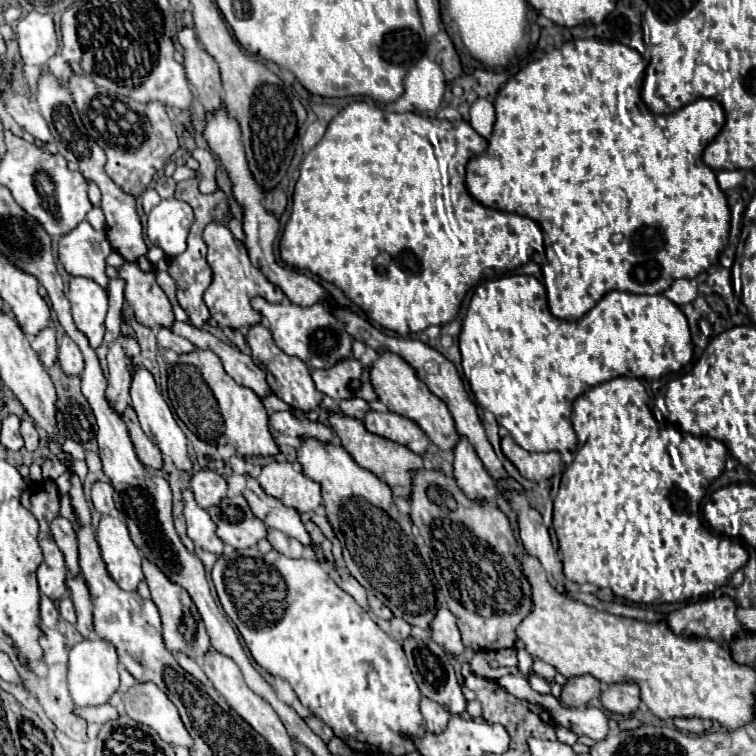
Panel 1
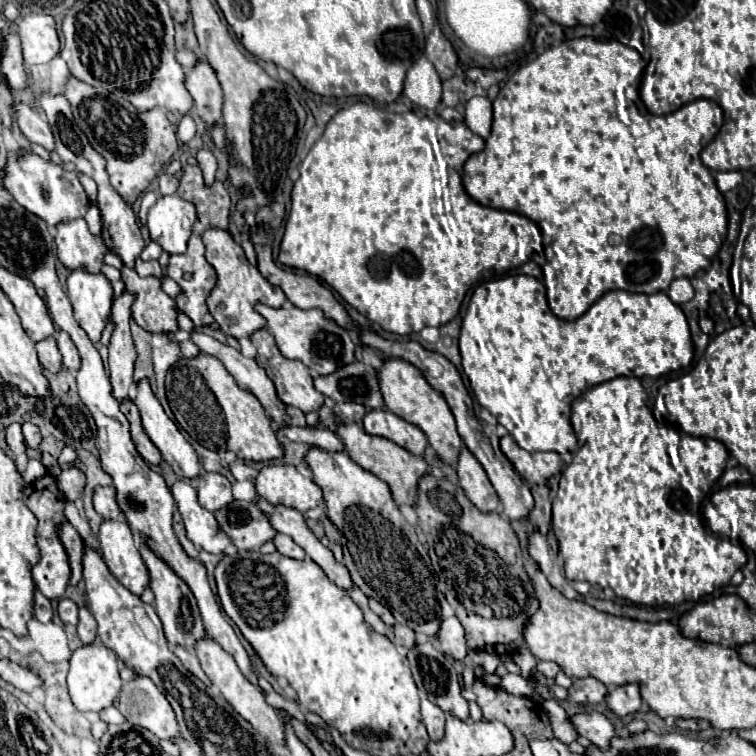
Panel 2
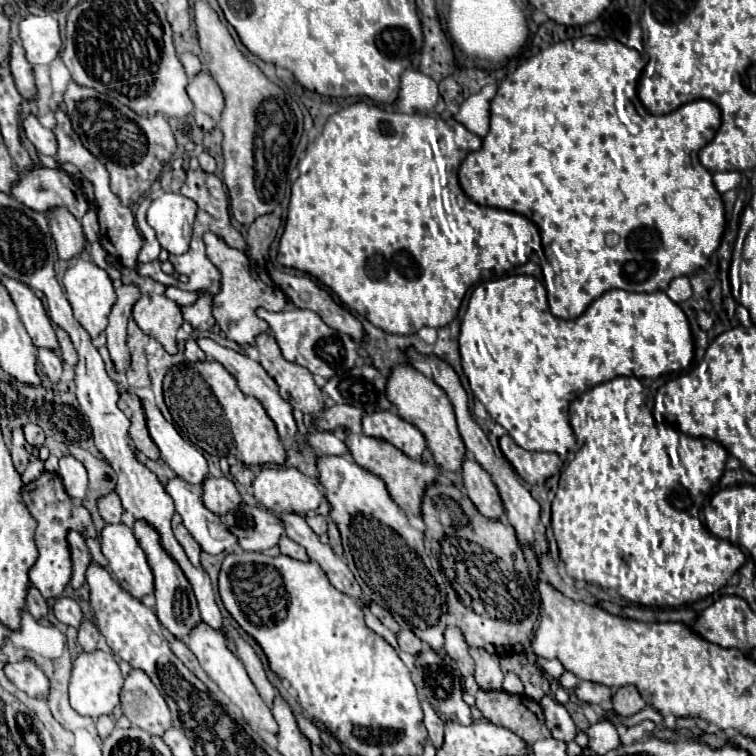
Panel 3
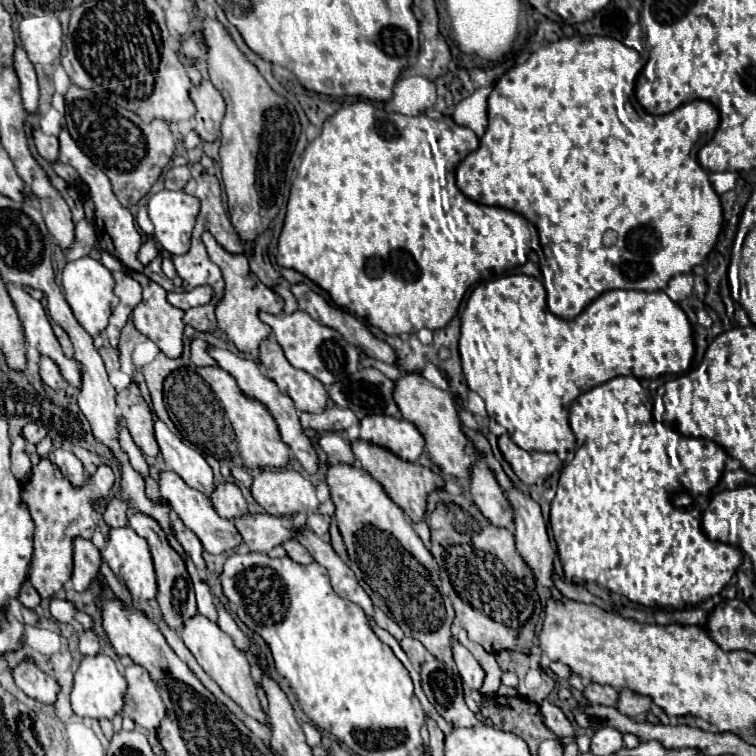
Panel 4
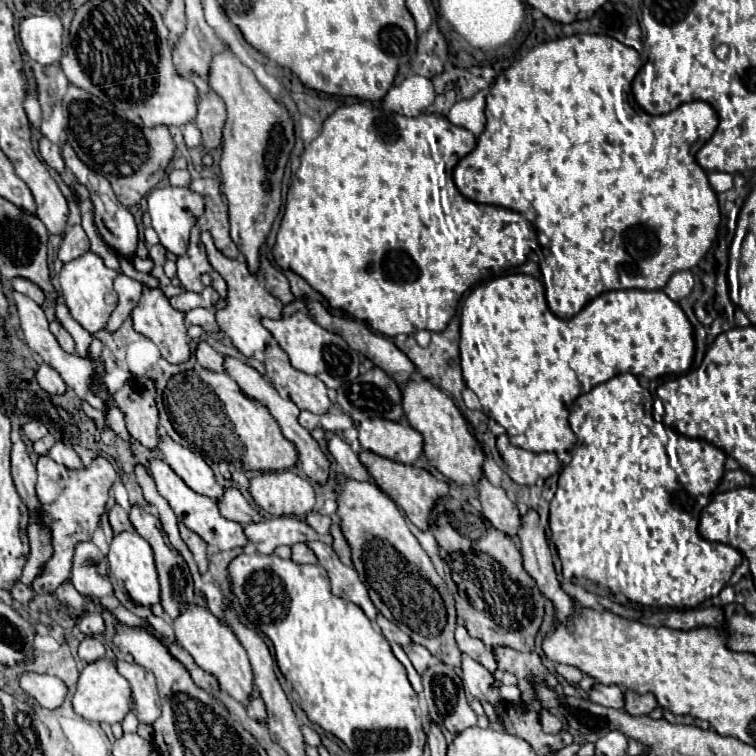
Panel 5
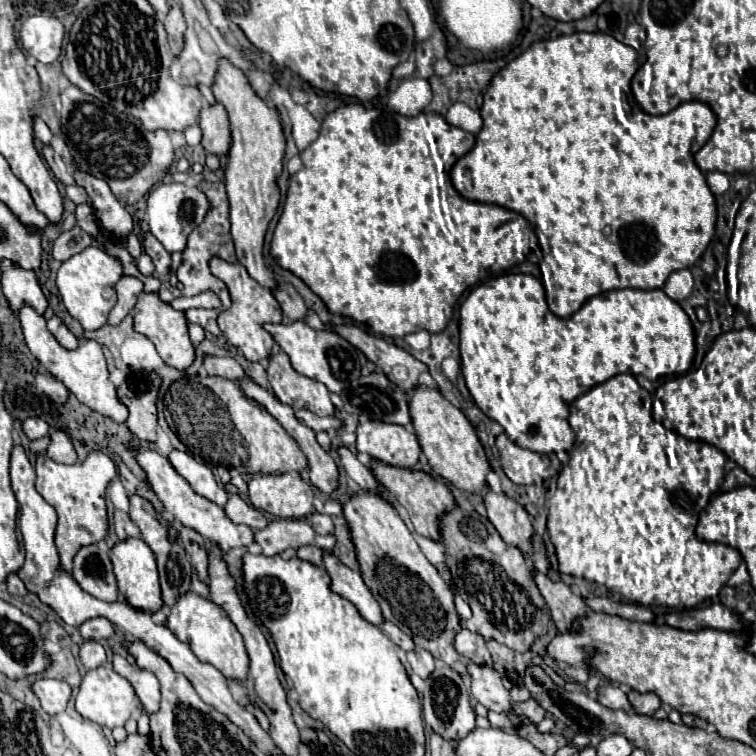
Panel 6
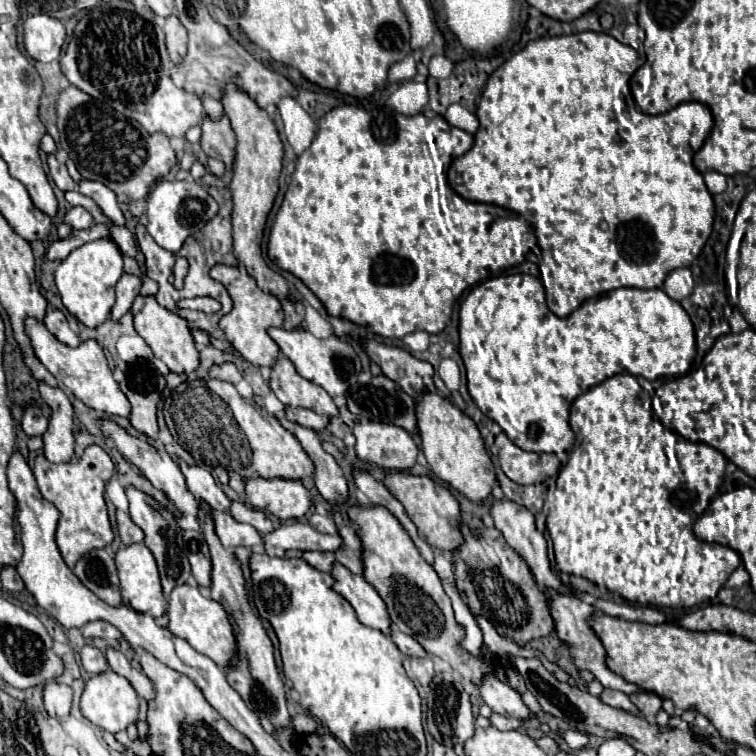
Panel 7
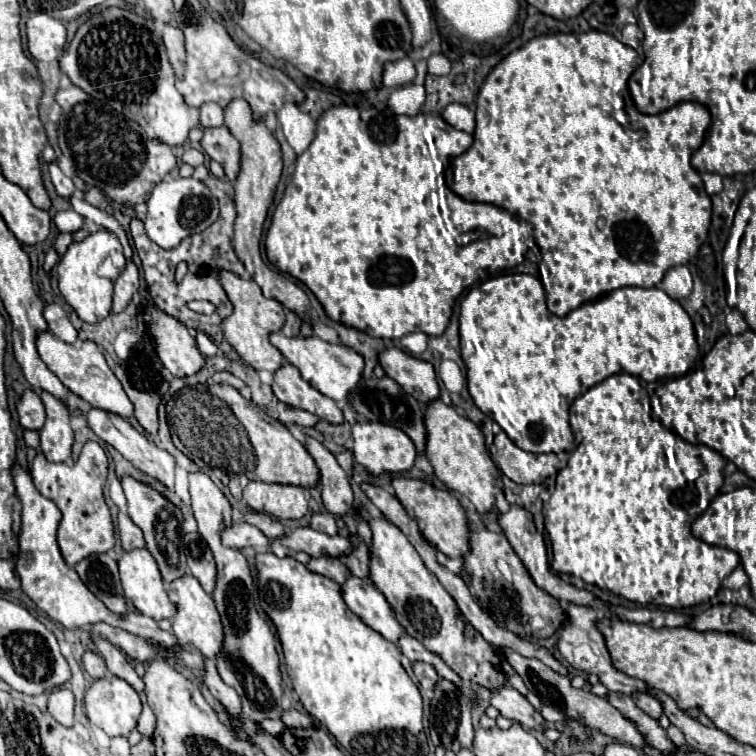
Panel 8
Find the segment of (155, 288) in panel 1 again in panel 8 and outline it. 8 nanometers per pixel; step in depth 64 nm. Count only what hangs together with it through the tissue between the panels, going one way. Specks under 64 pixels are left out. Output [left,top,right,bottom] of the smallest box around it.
[142,306,204,378]

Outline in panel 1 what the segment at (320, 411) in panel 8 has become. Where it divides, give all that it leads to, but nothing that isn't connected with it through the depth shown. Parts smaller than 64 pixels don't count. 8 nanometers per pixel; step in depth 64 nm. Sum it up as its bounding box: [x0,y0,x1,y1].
[252,324,324,412]

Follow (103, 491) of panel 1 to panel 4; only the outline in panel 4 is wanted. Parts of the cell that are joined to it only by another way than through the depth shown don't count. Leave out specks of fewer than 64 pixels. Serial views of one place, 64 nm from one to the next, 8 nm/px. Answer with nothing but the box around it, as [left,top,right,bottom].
[104,498,128,528]

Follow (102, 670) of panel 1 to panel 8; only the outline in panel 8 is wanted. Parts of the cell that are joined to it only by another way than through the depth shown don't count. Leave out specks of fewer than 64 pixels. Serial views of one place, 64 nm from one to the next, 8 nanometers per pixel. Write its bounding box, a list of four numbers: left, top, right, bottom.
[84,676,142,738]

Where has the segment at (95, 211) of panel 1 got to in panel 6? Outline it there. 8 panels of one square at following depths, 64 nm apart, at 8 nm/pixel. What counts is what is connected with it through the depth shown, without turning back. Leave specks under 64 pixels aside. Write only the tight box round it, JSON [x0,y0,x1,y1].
[52,226,92,260]

